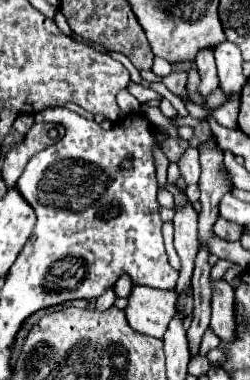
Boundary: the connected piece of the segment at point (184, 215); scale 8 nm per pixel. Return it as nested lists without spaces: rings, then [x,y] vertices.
[[[191,205],[175,213],[175,249],[181,259],[181,269],[179,269],[179,279],[175,293],[181,297],[191,289],[191,277],[193,277],[193,267],[195,267],[195,257],[199,251],[199,241],[197,241],[197,213],[193,211]]]

